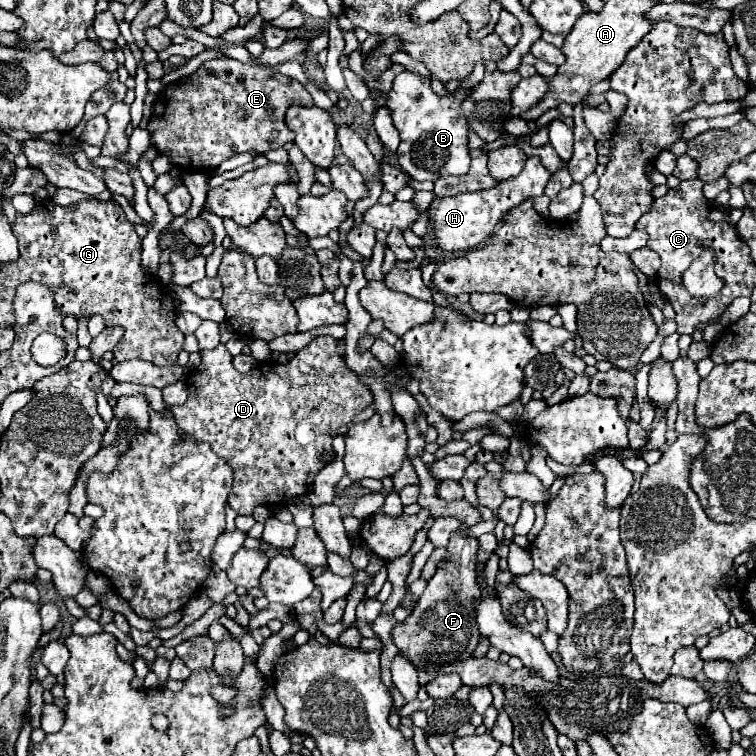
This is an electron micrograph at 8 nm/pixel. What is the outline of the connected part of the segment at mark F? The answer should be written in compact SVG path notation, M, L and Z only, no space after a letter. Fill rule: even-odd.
M454 532L446 550L448 556L438 564L418 606L392 634L394 644L400 648L404 658L408 658L416 668L428 668L430 672L470 658L480 640L478 624L474 624L474 600L480 596L480 586L476 584L478 540L462 538Z

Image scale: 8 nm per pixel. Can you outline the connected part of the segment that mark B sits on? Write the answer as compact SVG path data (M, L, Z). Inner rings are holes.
M402 72L394 78L392 90L386 96L384 108L390 110L390 118L394 120L394 126L398 128L400 134L400 146L398 146L398 162L402 170L414 178L414 180L438 180L442 176L462 176L470 168L470 156L468 156L468 124L460 116L460 104L468 98L470 90L460 88L456 92L450 92L446 96L438 96L432 86L430 78L414 74L414 72Z

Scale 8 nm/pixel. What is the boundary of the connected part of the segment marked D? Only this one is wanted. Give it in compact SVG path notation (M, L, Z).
M316 336L308 346L304 346L300 352L296 352L296 356L294 356L292 360L288 360L286 364L278 364L278 362L272 362L272 364L256 364L248 374L240 374L240 372L232 366L232 354L226 350L224 344L220 344L220 346L214 348L214 350L204 350L204 352L202 352L202 364L200 364L194 372L190 372L190 378L188 378L186 386L188 386L188 402L186 402L184 406L172 406L170 410L172 410L172 414L174 414L176 422L178 422L178 426L180 426L184 432L188 432L188 434L190 434L194 440L198 440L198 442L208 442L208 444L212 446L212 450L214 450L218 456L226 458L226 460L230 462L230 466L234 468L234 484L232 484L230 496L228 496L228 504L230 504L230 508L234 508L238 514L252 514L252 510L254 510L256 506L264 504L264 502L266 502L266 504L278 504L278 506L280 506L280 504L286 504L288 500L296 498L296 496L302 496L304 490L308 492L308 490L312 488L312 482L314 482L318 470L324 466L324 464L320 462L320 454L322 454L322 452L332 452L332 438L336 436L336 430L338 430L342 424L352 422L352 418L354 418L358 412L362 412L366 406L372 404L372 394L368 392L366 386L362 386L362 384L358 382L356 374L350 372L350 368L344 366L342 358L340 358L338 352L336 352L336 338L332 338L332 336Z

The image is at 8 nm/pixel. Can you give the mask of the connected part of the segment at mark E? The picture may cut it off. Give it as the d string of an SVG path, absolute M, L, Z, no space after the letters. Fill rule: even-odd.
M228 58L204 62L192 76L168 84L160 94L164 94L164 102L154 102L148 122L150 140L182 172L214 170L230 156L250 150L276 150L294 140L294 132L284 124L286 110L294 104L314 106L298 80Z

